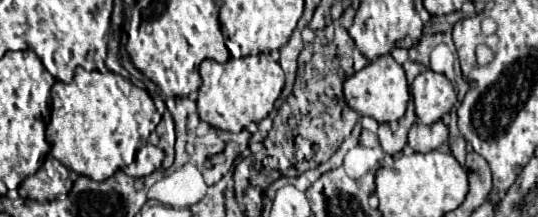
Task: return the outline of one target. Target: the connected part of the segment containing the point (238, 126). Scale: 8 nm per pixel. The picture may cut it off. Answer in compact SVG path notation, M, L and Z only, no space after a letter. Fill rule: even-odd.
M263 53L257 57L229 59L227 63L205 59L199 67L199 73L203 79L197 97L201 121L207 121L211 127L231 133L239 133L249 123L259 123L261 119L265 119L285 85L285 75L279 63L273 61L271 55Z

